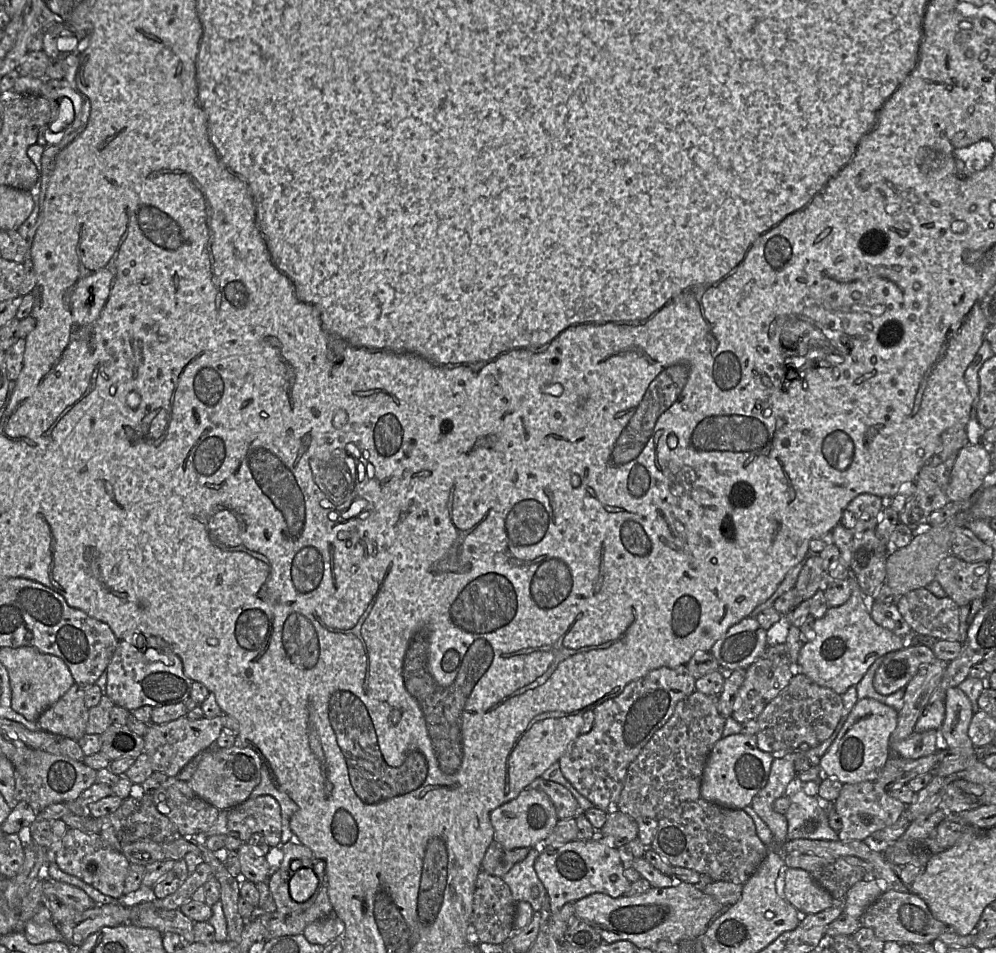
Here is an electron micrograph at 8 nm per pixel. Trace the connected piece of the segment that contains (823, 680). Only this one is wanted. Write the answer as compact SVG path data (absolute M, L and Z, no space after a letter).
M852 575L848 579L851 586L849 599L840 606L829 607L822 618L814 621L812 638L803 644L797 663L798 671L807 675L817 684L828 687L840 695L843 695L851 686L856 686L875 660L906 647L906 639L908 639L899 637L892 631L878 625L869 614L868 598L862 592L858 581Z

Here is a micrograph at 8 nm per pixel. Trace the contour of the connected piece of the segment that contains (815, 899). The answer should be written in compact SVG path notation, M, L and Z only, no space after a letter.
M789 867L784 871L784 899L801 915L816 914L834 905L830 893L819 886L807 871Z

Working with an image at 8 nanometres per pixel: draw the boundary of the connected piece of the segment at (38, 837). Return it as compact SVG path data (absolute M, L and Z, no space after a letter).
M37 819L29 826L32 841L43 846L48 851L48 863L55 861L55 853L61 846L62 839L68 826L62 819L46 820Z

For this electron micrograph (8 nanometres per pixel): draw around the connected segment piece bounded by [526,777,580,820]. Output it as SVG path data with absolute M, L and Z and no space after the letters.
M539 777L526 788L543 791L553 803L558 820L575 818L580 812L572 793L559 783Z

